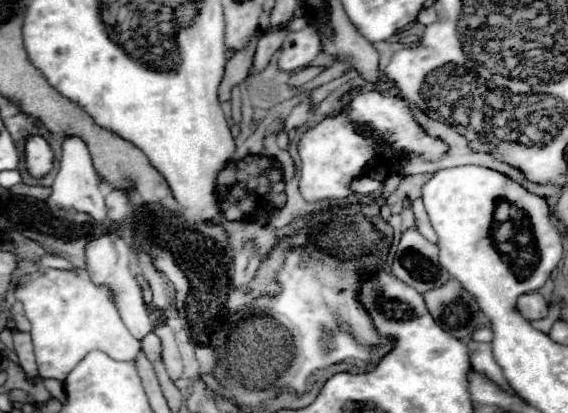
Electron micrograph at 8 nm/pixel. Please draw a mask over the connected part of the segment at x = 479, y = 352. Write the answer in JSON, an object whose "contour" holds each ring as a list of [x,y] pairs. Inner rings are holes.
{"contour":[[[467,342],[467,348],[469,348],[469,356],[471,356],[471,366],[479,372],[483,372],[487,378],[495,380],[501,388],[505,388],[507,392],[513,392],[509,386],[507,386],[507,380],[503,378],[503,372],[501,368],[497,366],[495,358],[493,358],[493,352],[491,352],[491,344],[485,344],[485,342]]]}

